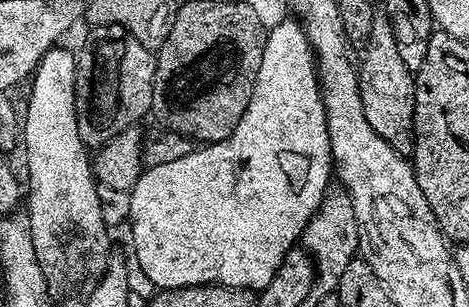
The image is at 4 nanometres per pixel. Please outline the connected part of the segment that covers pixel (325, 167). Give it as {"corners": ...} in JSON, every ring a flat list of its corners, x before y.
{"corners":[[298,20,283,21,280,25,270,26,267,42,261,55,261,67,257,71,257,79,253,87,253,95,249,99,249,107,245,115,241,115,241,123,224,141,213,141,202,147,192,148,189,155,181,159,173,159,173,163,161,163,161,167,144,168,137,183,129,190,131,197,131,245,135,248,135,261,139,269,152,281,156,290,184,289,190,285,228,285,238,289,258,291,264,289,277,275,277,267,285,259,285,255,302,238,303,228,311,222,311,216,319,210,319,204,329,192,331,177,333,181,333,162,331,144,327,130,327,116,323,106,323,91,319,83,319,75,315,63,315,52,307,42,303,26]]}

